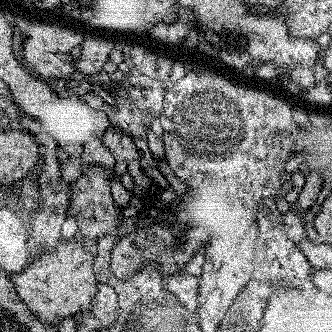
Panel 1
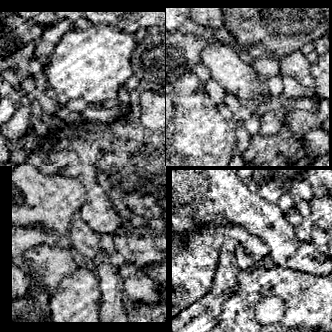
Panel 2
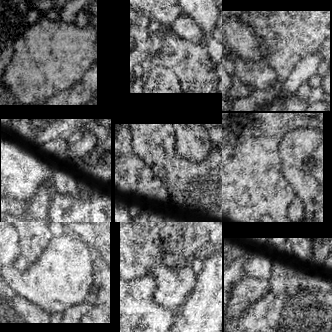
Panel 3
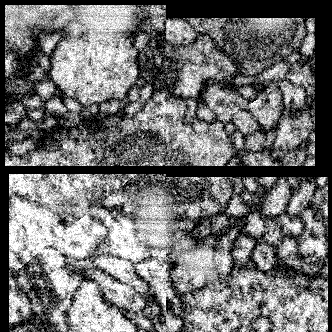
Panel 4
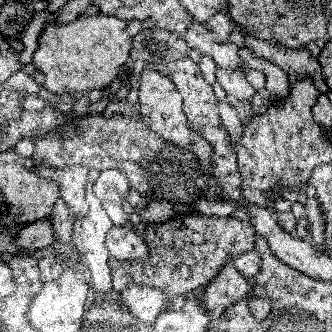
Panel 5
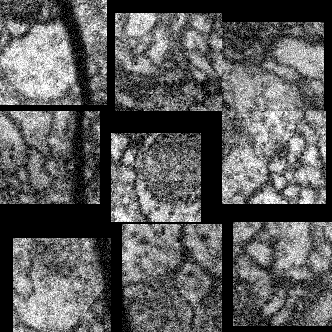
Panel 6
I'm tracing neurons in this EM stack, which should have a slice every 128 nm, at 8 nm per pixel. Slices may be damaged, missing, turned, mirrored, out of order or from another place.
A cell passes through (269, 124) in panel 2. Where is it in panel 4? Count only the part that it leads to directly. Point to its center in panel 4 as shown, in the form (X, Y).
(262, 141)

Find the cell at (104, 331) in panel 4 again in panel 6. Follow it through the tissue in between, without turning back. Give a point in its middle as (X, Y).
(67, 292)

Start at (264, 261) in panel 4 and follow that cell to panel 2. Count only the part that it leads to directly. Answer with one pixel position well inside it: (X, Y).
(192, 257)

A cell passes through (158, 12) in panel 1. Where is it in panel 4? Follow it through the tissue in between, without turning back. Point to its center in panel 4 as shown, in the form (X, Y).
(176, 31)

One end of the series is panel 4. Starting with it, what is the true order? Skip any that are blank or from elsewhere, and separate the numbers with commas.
4, 2, 5, 3, 1, 6

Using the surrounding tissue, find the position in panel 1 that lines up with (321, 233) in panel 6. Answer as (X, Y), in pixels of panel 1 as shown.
(304, 226)

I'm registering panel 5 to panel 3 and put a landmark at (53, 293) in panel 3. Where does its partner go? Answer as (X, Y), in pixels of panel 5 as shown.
(49, 315)

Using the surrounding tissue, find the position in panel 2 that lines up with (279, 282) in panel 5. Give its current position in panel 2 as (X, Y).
(285, 286)

